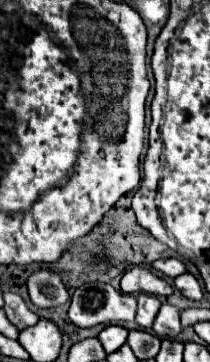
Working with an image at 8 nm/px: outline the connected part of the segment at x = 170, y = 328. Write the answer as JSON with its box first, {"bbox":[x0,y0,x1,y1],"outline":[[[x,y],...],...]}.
{"bbox":[152,302,182,338],"outline":[[[164,302],[160,306],[160,312],[156,316],[156,322],[152,326],[154,334],[158,334],[160,338],[174,338],[180,334],[182,326],[180,326],[180,310],[168,302]]]}

